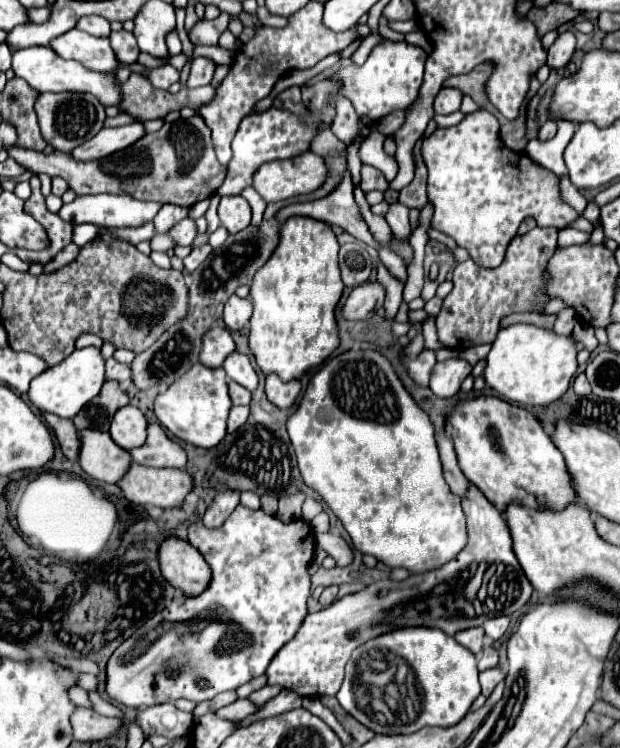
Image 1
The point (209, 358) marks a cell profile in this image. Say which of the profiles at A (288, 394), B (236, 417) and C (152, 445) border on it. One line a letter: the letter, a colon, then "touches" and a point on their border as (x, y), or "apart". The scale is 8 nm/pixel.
A: apart
B: apart
C: apart

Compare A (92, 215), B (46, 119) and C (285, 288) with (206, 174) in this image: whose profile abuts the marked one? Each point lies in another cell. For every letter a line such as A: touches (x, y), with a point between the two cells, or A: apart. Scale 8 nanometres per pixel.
A: touches (123, 194)
B: touches (61, 151)
C: apart

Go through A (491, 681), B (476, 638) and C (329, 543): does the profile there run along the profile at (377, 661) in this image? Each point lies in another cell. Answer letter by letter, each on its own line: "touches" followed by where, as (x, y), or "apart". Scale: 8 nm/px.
A: touches (479, 683)
B: touches (464, 646)
C: apart

